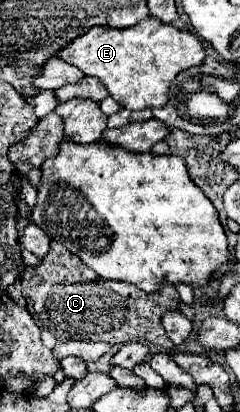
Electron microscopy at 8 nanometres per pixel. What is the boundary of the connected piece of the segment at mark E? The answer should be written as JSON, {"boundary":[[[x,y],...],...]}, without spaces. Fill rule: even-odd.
{"boundary":[[[145,18],[133,28],[91,28],[87,34],[81,34],[67,44],[57,56],[77,66],[85,76],[101,80],[109,96],[113,96],[123,108],[143,110],[163,106],[173,78],[185,68],[201,64],[205,50],[201,40],[191,32],[181,32],[157,18]]]}

